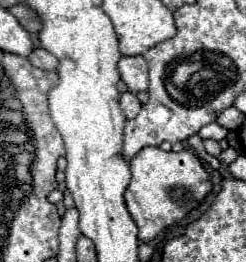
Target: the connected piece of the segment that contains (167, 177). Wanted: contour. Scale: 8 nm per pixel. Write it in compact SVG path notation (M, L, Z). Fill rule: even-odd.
M145 147L131 161L131 183L125 189L125 205L139 229L141 241L155 239L165 227L183 219L211 191L209 175L193 151L163 151L161 147Z

